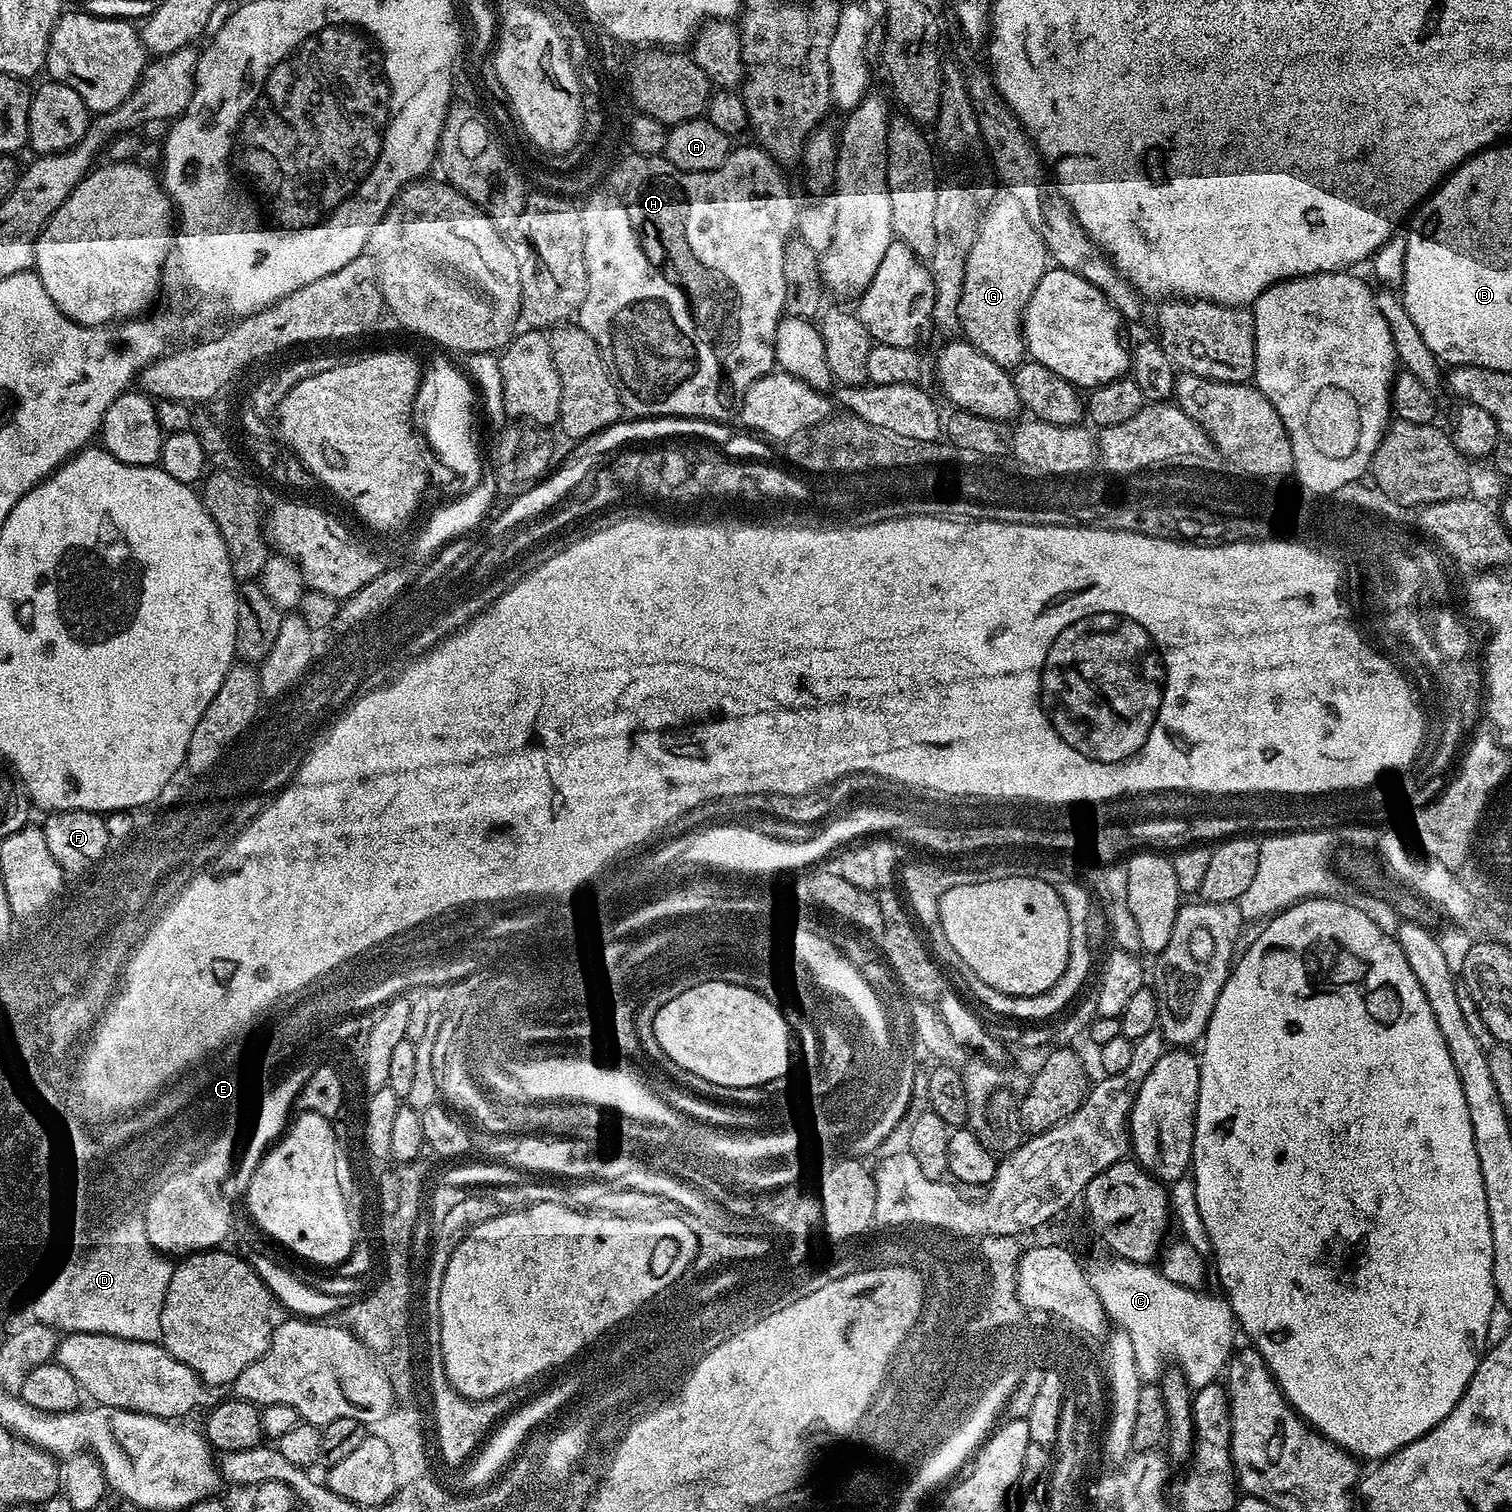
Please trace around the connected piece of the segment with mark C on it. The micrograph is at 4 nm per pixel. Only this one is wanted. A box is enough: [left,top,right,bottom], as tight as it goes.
[1087,1256,1235,1389]

